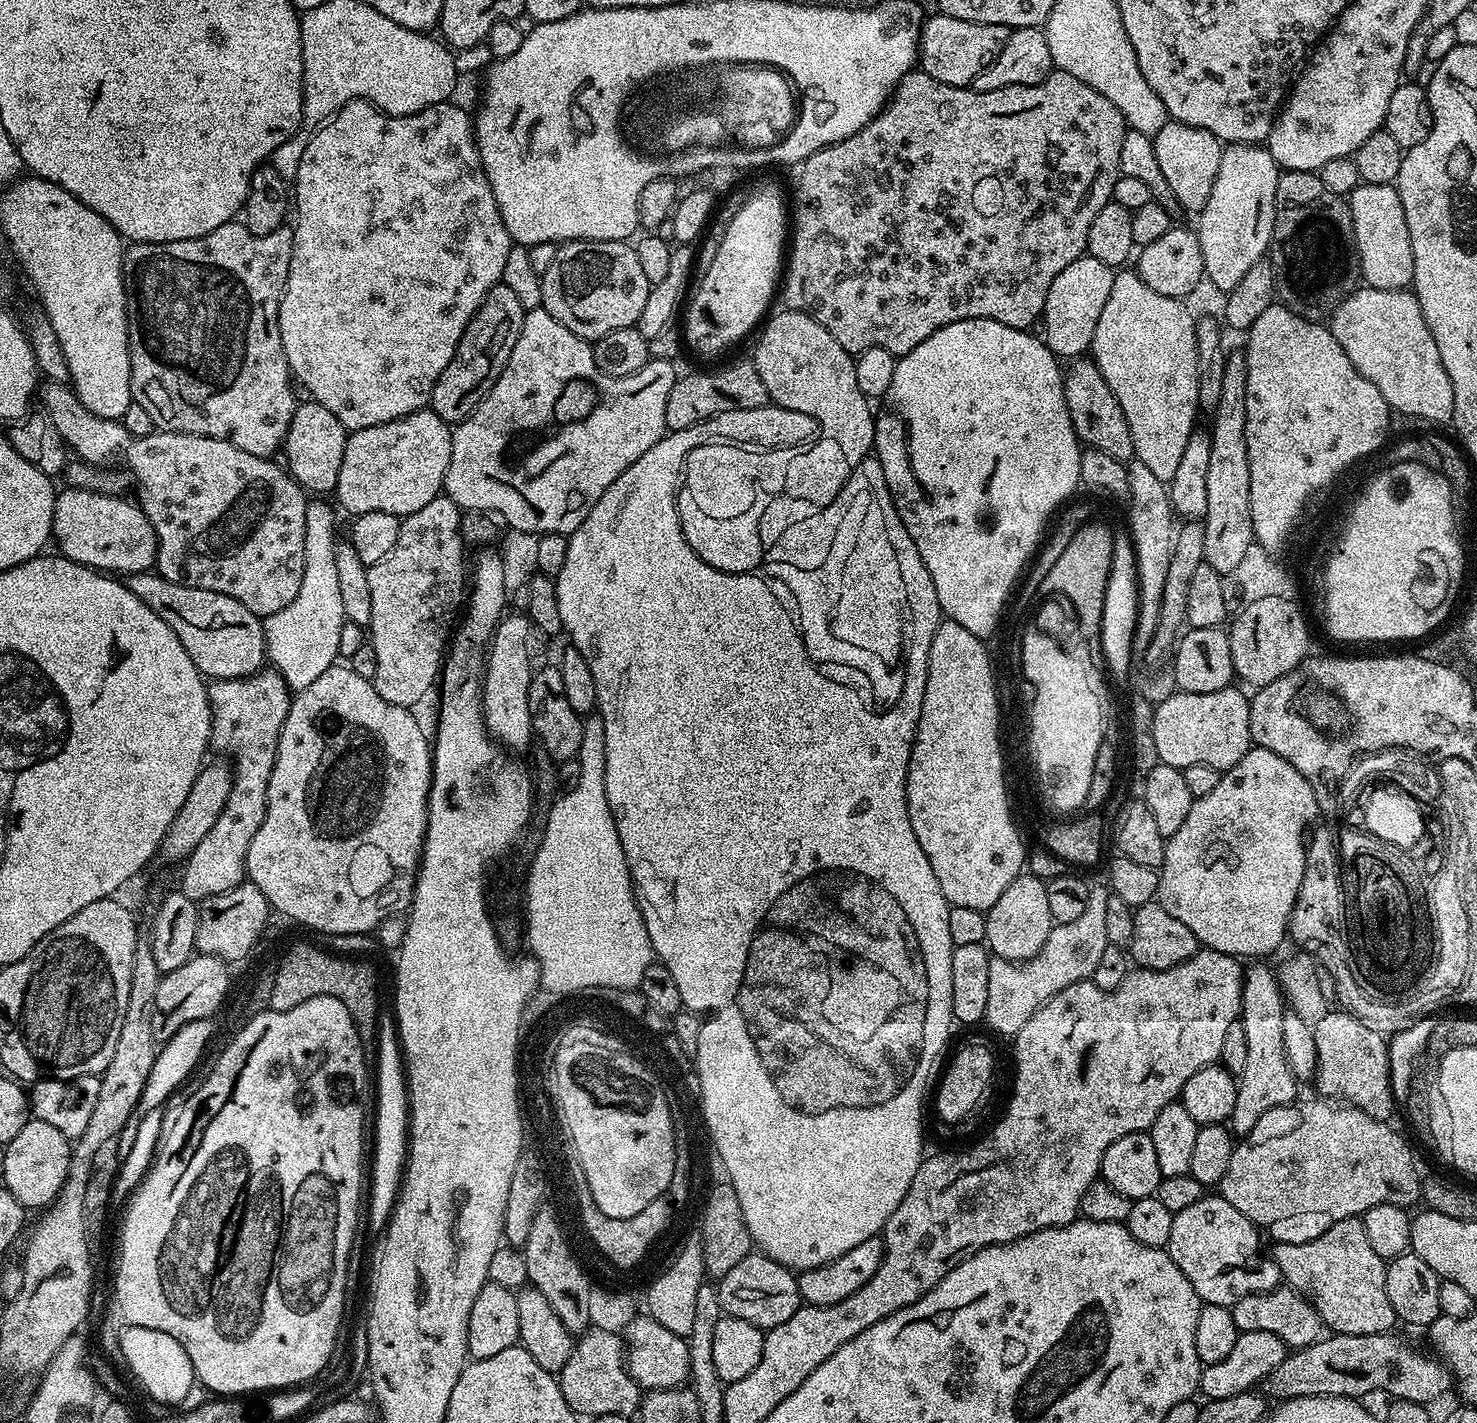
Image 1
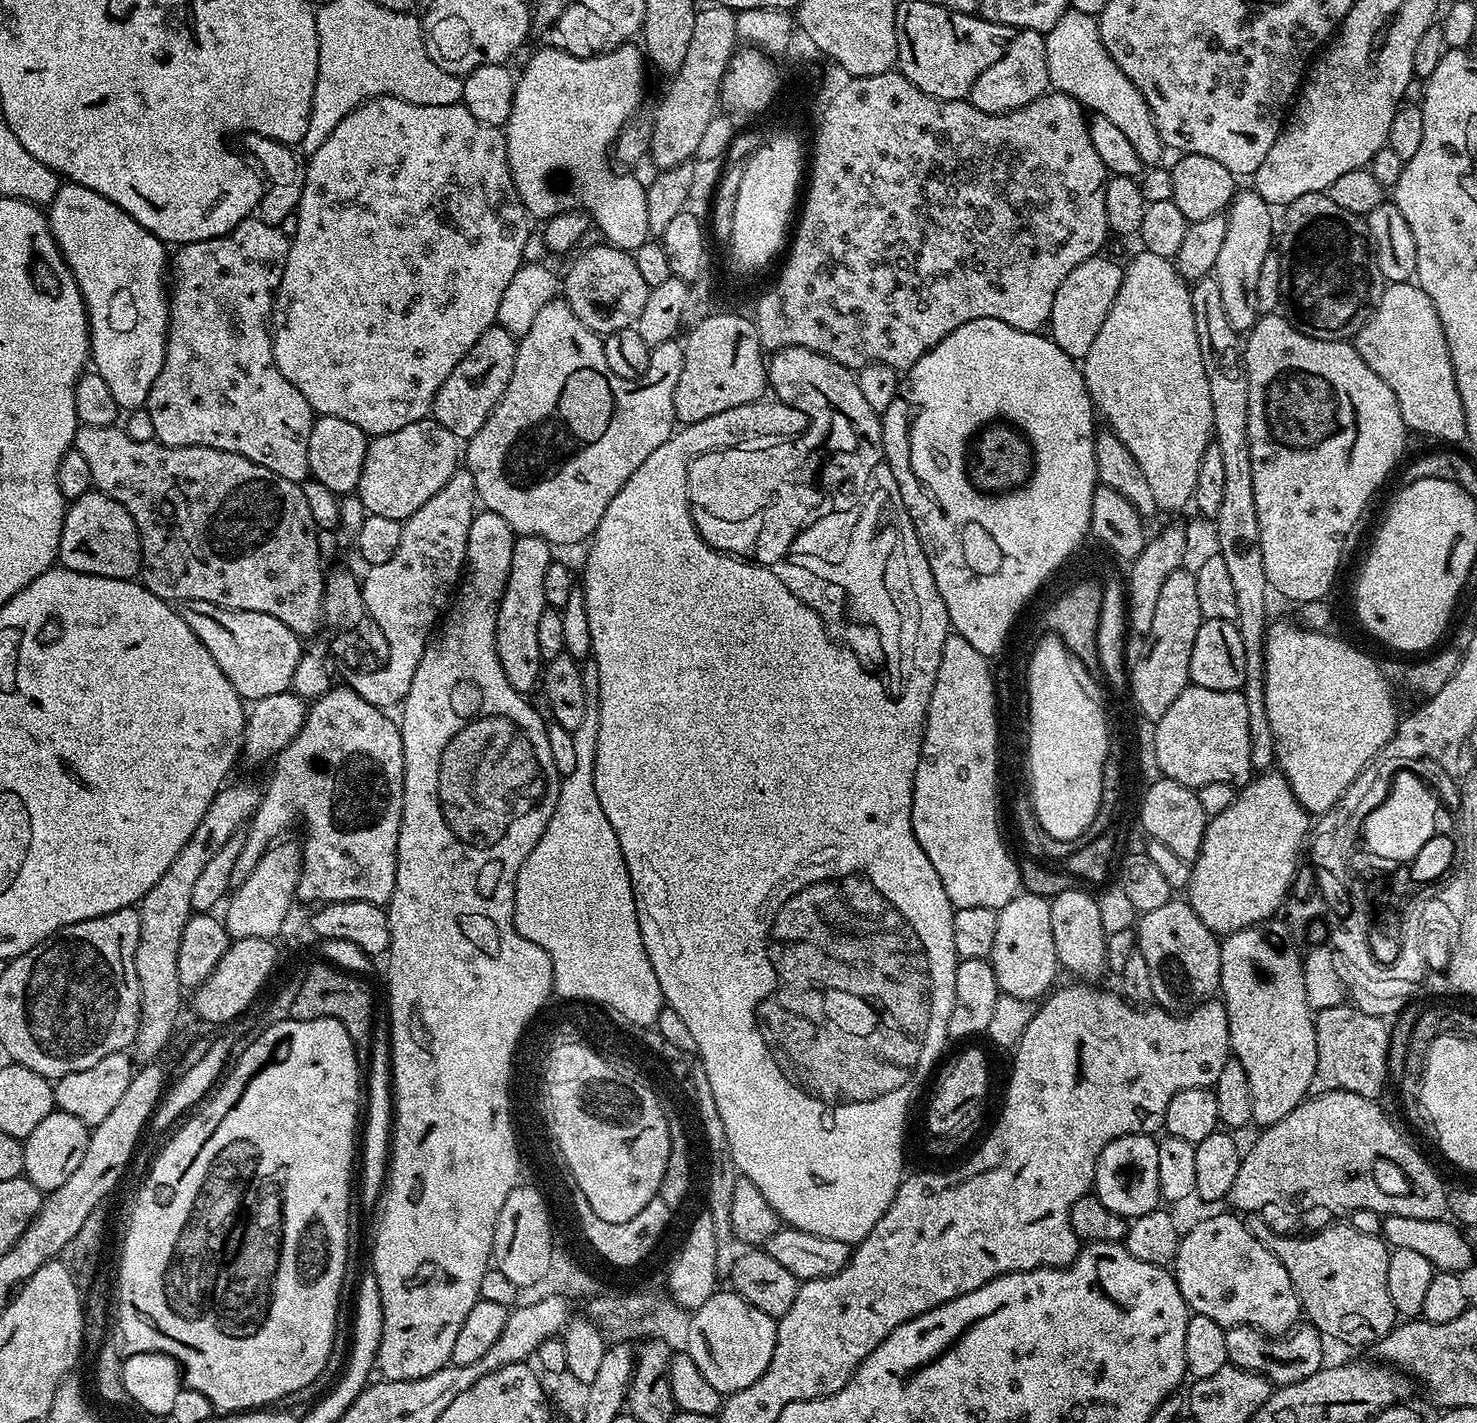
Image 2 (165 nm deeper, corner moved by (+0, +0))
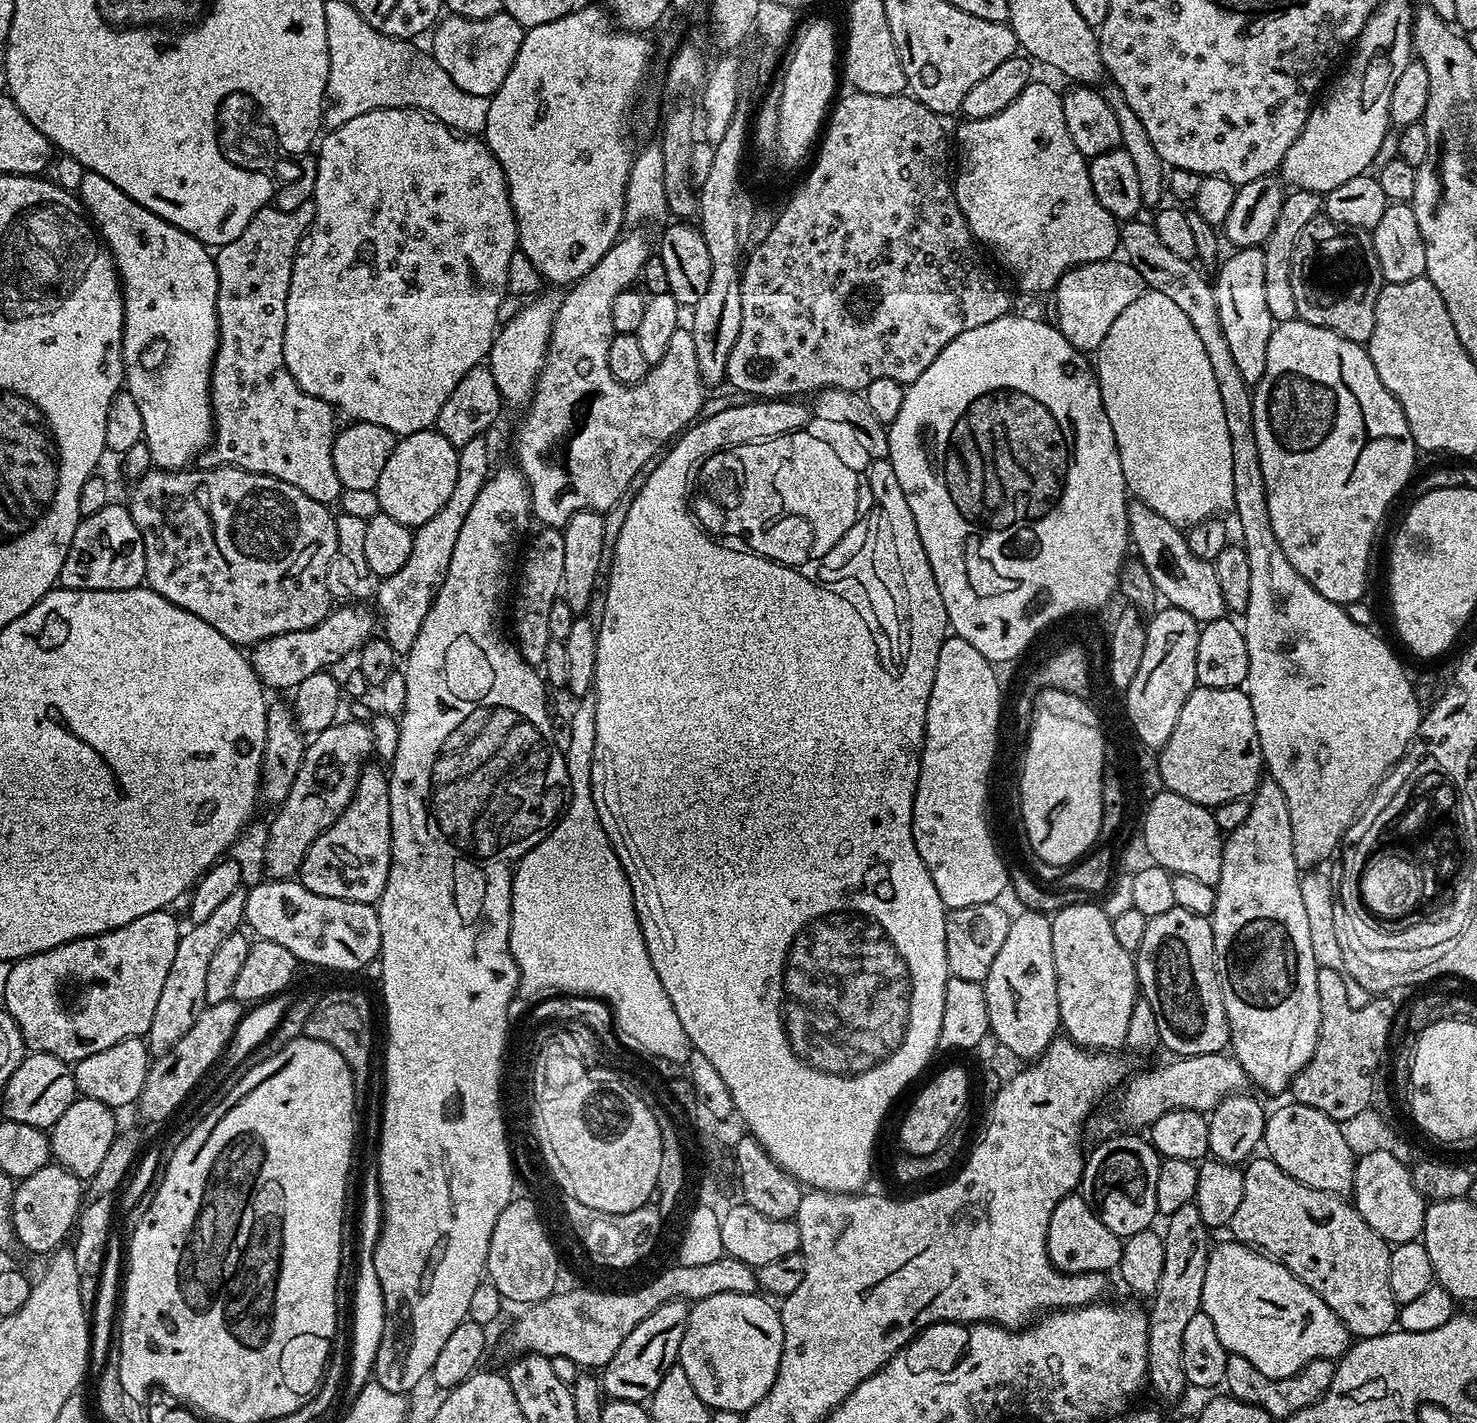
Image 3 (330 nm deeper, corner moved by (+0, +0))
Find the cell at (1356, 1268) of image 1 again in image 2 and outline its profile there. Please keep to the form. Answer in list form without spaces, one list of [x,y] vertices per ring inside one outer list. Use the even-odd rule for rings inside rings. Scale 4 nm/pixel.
[[[1252,1214],[1246,1220],[1250,1234],[1262,1241],[1286,1266],[1290,1282],[1300,1299],[1303,1315],[1312,1327],[1320,1331],[1329,1341],[1341,1340],[1344,1344],[1375,1345],[1391,1328],[1398,1323],[1398,1313],[1394,1302],[1390,1302],[1390,1290],[1386,1290],[1386,1270],[1390,1248],[1380,1236],[1362,1234],[1362,1230],[1352,1227],[1351,1223],[1329,1223],[1328,1227],[1313,1231],[1311,1234],[1281,1234],[1272,1231],[1264,1223],[1264,1217]]]

